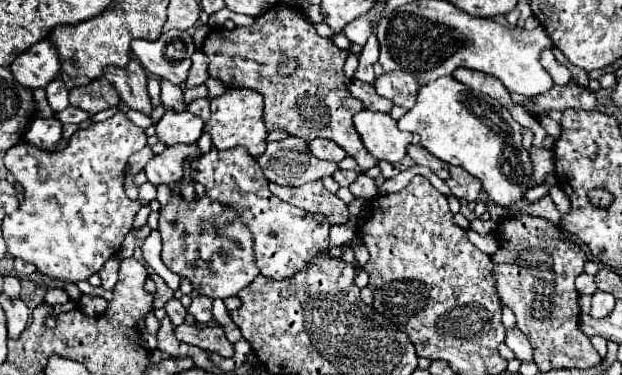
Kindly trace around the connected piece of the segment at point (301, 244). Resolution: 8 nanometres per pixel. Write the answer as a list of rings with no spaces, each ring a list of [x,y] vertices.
[[[234,147],[230,151],[212,149],[200,159],[194,159],[190,167],[192,181],[202,183],[210,199],[228,205],[244,219],[254,237],[256,267],[264,277],[286,279],[304,269],[312,255],[318,255],[328,247],[328,221],[322,215],[308,215],[306,211],[274,197],[258,163],[244,147]]]

